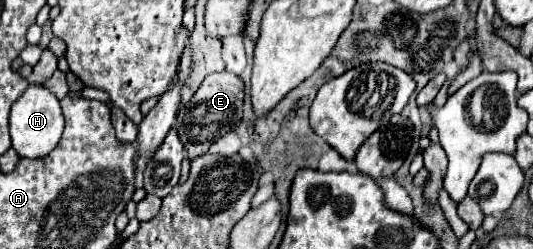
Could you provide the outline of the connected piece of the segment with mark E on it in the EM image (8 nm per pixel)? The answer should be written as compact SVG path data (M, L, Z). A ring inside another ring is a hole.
M229 71L207 75L205 81L201 83L201 87L197 89L197 93L191 97L191 101L177 113L175 127L187 149L189 161L207 153L209 147L221 135L231 133L237 127L237 123L241 121L241 115L243 115L243 81Z

